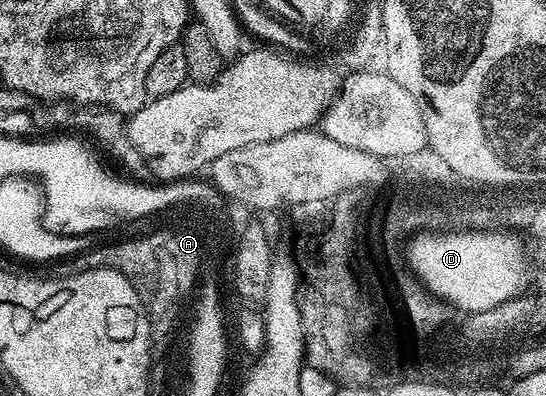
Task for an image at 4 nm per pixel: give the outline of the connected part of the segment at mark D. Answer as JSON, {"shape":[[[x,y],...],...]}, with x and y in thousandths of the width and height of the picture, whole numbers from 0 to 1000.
{"shape":[[[778,581],[749,616],[749,667],[755,694],[784,727],[791,745],[846,788],[899,783],[930,755],[943,755],[963,735],[965,616],[945,583],[901,581]]]}

